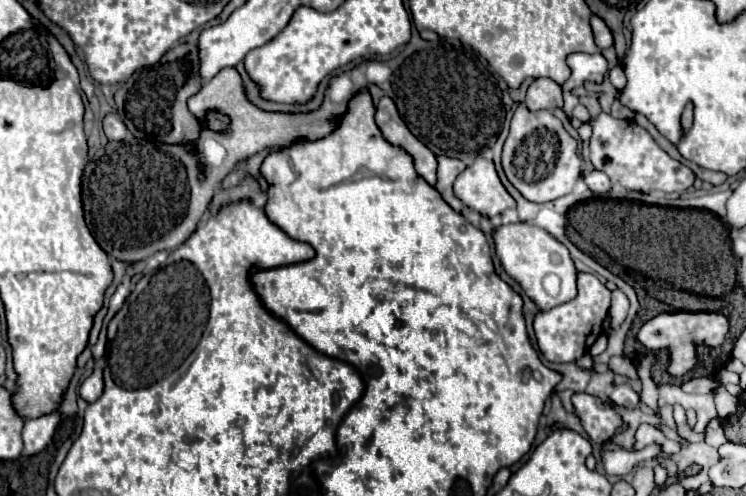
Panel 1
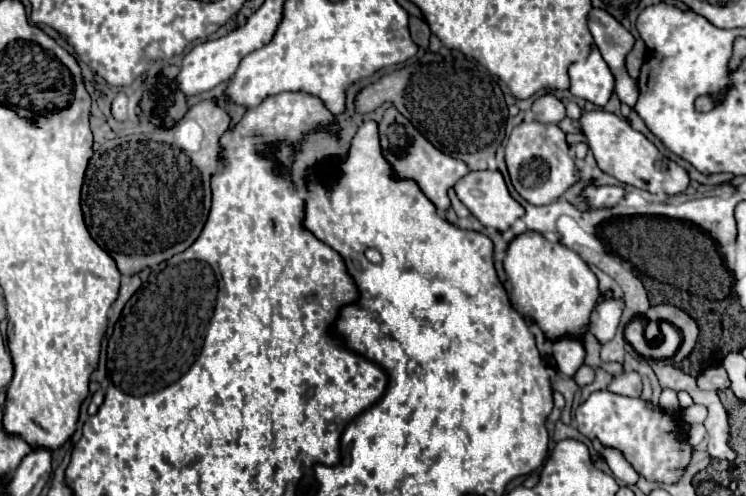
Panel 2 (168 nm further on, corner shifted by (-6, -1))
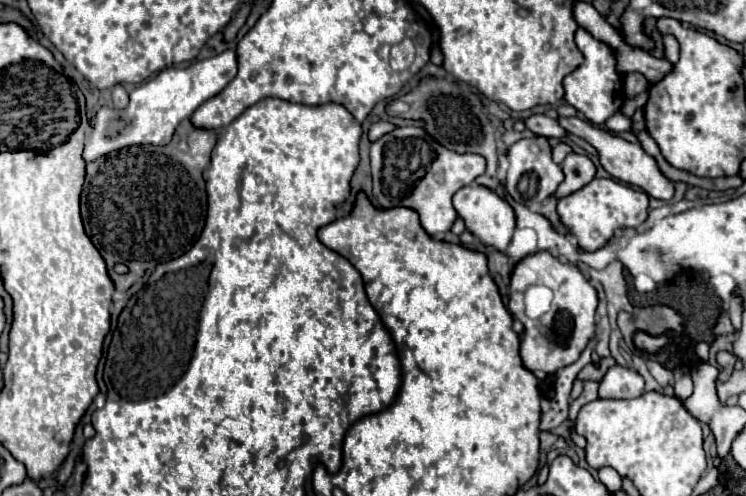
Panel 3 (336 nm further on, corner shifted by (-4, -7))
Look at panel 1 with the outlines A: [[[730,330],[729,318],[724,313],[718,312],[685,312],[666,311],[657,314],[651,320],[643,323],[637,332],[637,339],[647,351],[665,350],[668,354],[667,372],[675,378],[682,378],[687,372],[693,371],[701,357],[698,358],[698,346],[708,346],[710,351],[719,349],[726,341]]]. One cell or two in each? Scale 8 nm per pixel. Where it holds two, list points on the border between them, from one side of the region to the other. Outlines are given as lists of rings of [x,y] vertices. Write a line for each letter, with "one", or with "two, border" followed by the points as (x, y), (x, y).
A: one

